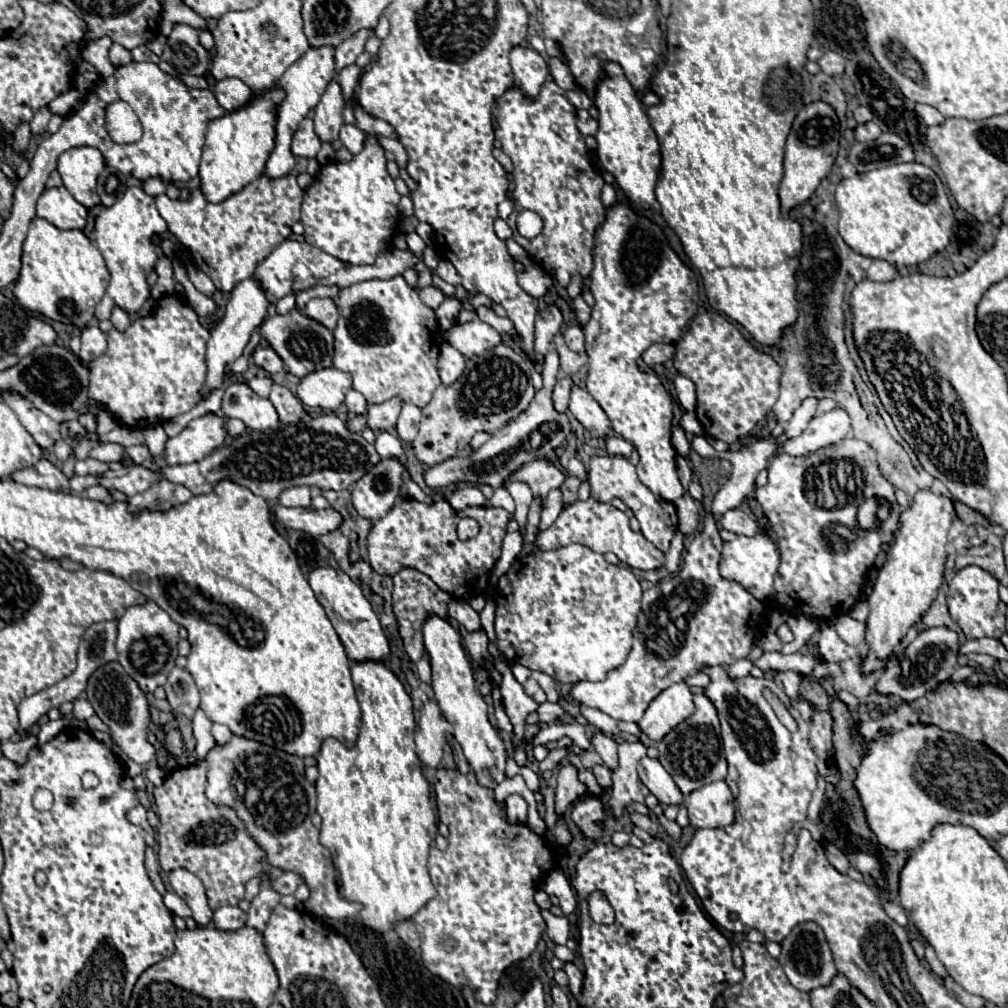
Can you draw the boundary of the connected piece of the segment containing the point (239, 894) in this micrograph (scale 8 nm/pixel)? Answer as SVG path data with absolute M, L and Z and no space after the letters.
M207 761L173 769L163 785L153 789L159 817L159 863L165 873L187 869L197 875L207 889L209 907L219 909L237 905L243 899L245 883L263 873L265 851L247 835L247 827L243 827L243 821L231 807L215 807L215 803L205 797L205 787Z

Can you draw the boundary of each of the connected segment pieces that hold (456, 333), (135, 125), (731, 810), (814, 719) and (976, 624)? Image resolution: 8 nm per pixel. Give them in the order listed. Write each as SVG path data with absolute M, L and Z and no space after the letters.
M479 319L467 323L455 323L451 329L441 331L441 335L449 345L453 345L465 357L481 355L483 349L491 349L501 343L499 333L491 325Z
M115 101L107 107L107 133L115 143L135 143L143 135L143 125L127 103Z
M725 781L709 783L685 797L689 823L695 829L719 829L735 823L735 797Z
M815 705L811 707L811 719L809 719L809 745L817 755L817 771L819 775L831 783L839 785L841 771L833 763L835 747L833 747L833 717L829 711L819 711Z
M977 565L963 567L949 581L947 607L949 607L949 613L951 613L953 621L963 629L967 639L981 639L981 637L999 639L1003 633L1006 633L1005 615L1007 605L999 599L997 587L999 587L999 581L991 573L987 573L985 569L981 569Z

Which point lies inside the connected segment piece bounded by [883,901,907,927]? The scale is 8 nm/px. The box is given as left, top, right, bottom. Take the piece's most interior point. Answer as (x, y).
(896, 913)

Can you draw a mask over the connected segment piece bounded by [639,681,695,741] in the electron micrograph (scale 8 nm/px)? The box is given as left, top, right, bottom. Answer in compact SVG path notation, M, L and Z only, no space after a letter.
M685 681L675 683L665 691L661 691L651 701L643 719L639 721L639 727L653 741L659 741L663 739L663 735L667 735L667 731L675 729L683 719L687 719L687 715L693 713L695 713L695 703L691 687Z

